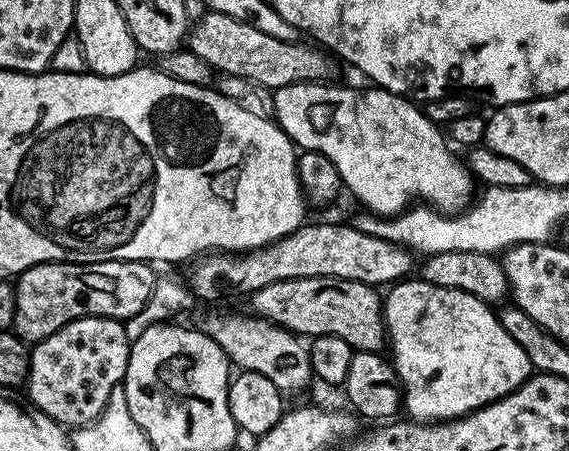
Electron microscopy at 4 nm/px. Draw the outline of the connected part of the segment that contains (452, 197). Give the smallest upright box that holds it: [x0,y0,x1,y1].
[274,81,476,218]

